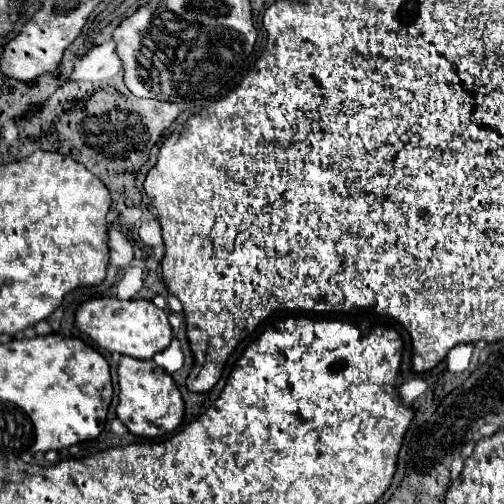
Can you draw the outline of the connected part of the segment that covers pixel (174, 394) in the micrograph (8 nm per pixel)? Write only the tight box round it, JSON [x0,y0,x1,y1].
[116,357,184,437]

